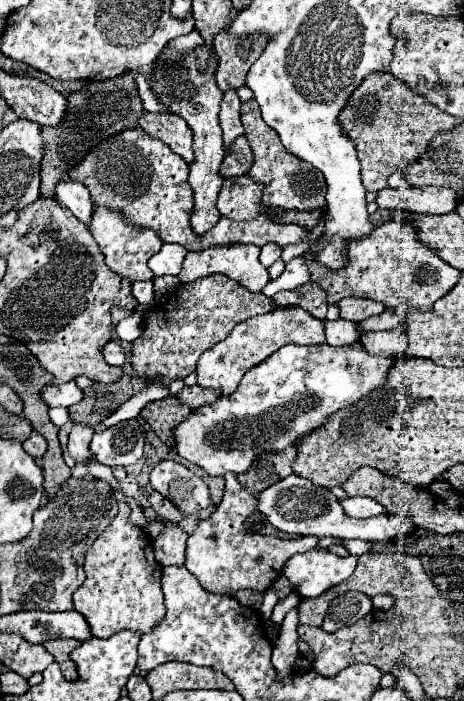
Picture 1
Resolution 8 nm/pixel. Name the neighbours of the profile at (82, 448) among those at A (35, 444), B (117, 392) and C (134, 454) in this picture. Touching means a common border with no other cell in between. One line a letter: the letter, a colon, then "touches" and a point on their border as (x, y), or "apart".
A: apart
B: touches (84, 424)
C: touches (89, 444)

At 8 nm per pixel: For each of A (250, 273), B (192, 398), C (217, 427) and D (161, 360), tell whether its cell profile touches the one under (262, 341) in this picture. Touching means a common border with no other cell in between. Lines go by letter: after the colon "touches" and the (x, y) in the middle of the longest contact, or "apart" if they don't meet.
A: apart
B: touches (209, 388)
C: touches (266, 358)
D: touches (230, 332)

